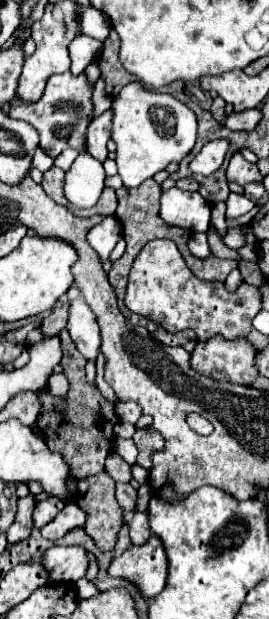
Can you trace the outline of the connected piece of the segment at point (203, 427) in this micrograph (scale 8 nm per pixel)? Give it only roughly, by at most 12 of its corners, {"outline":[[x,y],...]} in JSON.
{"outline":[[188,415],[188,425],[200,435],[212,433],[210,421],[204,417]]}

